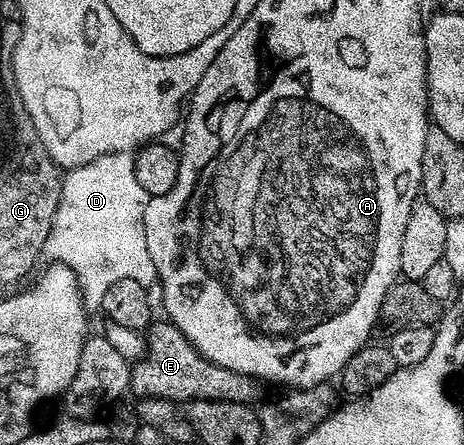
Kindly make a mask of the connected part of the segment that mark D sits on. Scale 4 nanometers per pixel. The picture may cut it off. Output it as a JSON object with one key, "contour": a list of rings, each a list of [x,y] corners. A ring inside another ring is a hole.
{"contour":[[[121,150],[96,156],[88,164],[65,171],[44,254],[51,263],[67,266],[75,274],[87,311],[101,311],[104,292],[116,280],[136,280],[147,288],[155,285],[156,264],[148,256],[144,236],[147,201],[144,188],[136,181],[133,153]]]}

